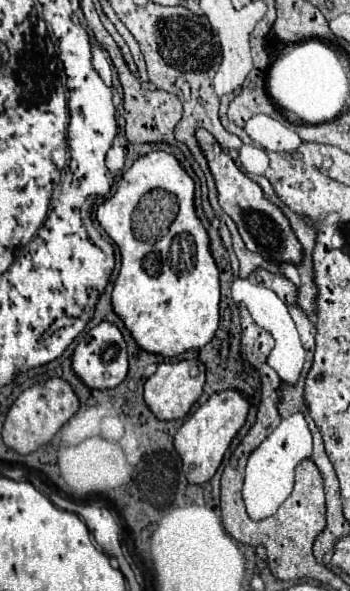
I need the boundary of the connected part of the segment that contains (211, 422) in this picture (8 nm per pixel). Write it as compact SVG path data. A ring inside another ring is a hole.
M225 390L213 394L203 406L197 408L197 412L193 412L183 422L183 426L175 434L173 444L181 456L183 474L187 476L189 484L203 484L217 472L225 450L229 448L231 440L235 438L235 434L239 432L239 428L247 418L247 410L249 410L249 402L239 392Z

